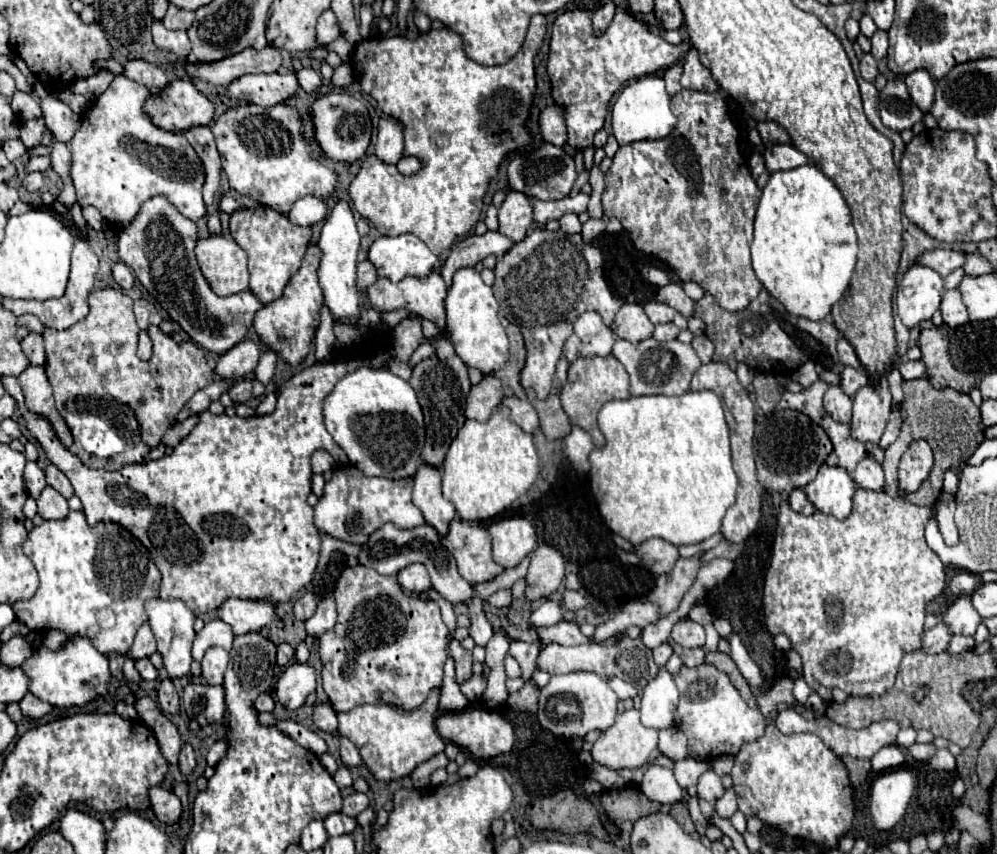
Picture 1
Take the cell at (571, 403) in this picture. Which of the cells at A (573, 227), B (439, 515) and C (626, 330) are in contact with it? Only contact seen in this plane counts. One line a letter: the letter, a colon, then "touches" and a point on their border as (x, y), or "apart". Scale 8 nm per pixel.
A: apart
B: apart
C: apart

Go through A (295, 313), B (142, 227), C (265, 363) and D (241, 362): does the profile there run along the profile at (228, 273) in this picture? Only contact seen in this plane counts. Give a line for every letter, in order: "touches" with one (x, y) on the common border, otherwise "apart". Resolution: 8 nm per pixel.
A: apart
B: touches (206, 278)
C: apart
D: apart

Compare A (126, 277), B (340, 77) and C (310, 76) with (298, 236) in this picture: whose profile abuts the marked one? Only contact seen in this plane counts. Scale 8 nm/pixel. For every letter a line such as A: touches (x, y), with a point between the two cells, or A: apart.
A: apart
B: apart
C: apart

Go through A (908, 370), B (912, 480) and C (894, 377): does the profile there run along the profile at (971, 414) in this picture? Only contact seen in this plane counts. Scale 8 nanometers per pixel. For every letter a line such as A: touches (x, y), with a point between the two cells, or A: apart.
A: touches (914, 378)
B: touches (902, 456)
C: touches (903, 394)

